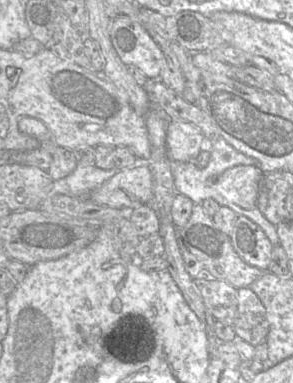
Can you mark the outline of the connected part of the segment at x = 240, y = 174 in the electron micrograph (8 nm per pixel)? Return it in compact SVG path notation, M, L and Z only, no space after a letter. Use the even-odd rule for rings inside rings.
M254 165L226 169L214 180L214 189L228 201L244 209L256 207L262 170Z

